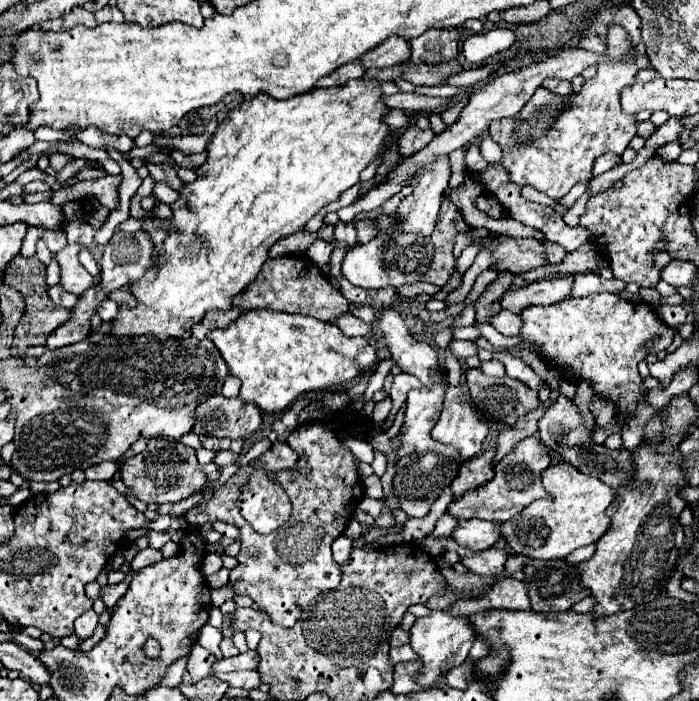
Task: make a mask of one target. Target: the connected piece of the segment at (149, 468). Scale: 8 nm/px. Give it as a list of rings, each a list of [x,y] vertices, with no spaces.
[[[153,439],[147,449],[131,459],[127,459],[121,467],[123,483],[147,505],[161,505],[161,503],[177,503],[207,483],[201,465],[197,463],[195,449],[185,447],[179,441],[167,439]]]

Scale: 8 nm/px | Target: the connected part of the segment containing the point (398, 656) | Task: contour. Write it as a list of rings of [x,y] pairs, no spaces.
[[[403,645],[403,647],[391,649],[389,659],[393,661],[393,665],[397,665],[397,663],[403,663],[403,661],[417,661],[417,655],[413,653],[413,649],[409,645]]]

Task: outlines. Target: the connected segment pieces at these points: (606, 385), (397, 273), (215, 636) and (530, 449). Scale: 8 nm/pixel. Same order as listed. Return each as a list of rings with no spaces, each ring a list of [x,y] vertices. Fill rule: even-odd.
[[[595,293],[595,295],[581,297],[581,299],[569,297],[569,299],[553,303],[553,305],[533,305],[533,307],[527,307],[521,313],[521,317],[525,321],[523,329],[521,329],[521,337],[525,339],[525,343],[519,347],[535,349],[545,359],[553,361],[553,365],[567,375],[589,379],[599,393],[607,393],[607,397],[617,403],[615,413],[617,413],[617,419],[623,423],[635,415],[637,405],[645,395],[643,379],[637,373],[637,363],[641,359],[645,359],[649,353],[657,353],[657,351],[669,347],[673,341],[673,335],[675,335],[675,331],[657,317],[657,313],[651,309],[651,305],[629,303],[621,297],[617,297],[615,293]],[[655,337],[659,341],[653,347],[645,347],[645,343],[649,343]]]
[[[437,157],[437,161],[425,165],[425,169],[421,169],[421,173],[417,173],[417,177],[411,181],[413,193],[401,199],[397,207],[397,221],[393,221],[389,233],[381,233],[381,237],[373,237],[369,243],[357,243],[353,249],[349,249],[341,261],[341,275],[351,285],[363,289],[381,289],[385,285],[399,287],[403,283],[419,281],[433,259],[431,231],[437,221],[441,197],[449,185],[449,177],[449,157]]]
[[[207,623],[207,625],[203,625],[201,635],[199,635],[199,645],[201,645],[201,647],[205,647],[207,651],[211,651],[217,659],[223,659],[221,649],[219,649],[221,639],[223,639],[223,635],[221,635],[221,631],[219,631],[219,629],[211,627],[209,623]]]
[[[535,435],[525,437],[523,441],[519,441],[515,445],[515,449],[509,455],[505,455],[497,463],[493,481],[489,481],[487,485],[481,485],[473,493],[465,493],[457,501],[449,503],[445,513],[455,517],[455,519],[477,517],[477,519],[485,519],[485,521],[493,521],[493,523],[495,521],[503,523],[509,517],[521,513],[535,499],[549,499],[549,493],[541,485],[541,473],[551,465],[551,455],[547,451],[549,449],[545,449],[545,445],[541,445],[539,437],[535,437]]]

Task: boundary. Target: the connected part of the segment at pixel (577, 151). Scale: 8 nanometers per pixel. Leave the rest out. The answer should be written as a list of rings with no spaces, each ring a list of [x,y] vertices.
[[[609,25],[605,55],[611,61],[597,65],[597,75],[593,79],[587,79],[579,93],[567,97],[565,111],[557,117],[547,135],[519,145],[521,141],[515,135],[515,129],[519,125],[517,119],[509,117],[493,121],[493,125],[489,125],[491,139],[503,149],[501,167],[507,169],[513,183],[531,185],[553,199],[561,199],[571,191],[575,183],[589,183],[593,179],[591,171],[599,155],[607,151],[621,155],[627,149],[629,141],[637,135],[637,119],[635,115],[623,113],[619,97],[621,89],[633,85],[639,71],[633,61],[633,49],[635,47],[629,41],[627,31],[621,25]]]

